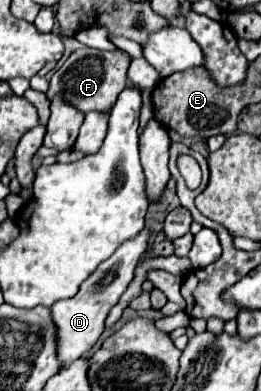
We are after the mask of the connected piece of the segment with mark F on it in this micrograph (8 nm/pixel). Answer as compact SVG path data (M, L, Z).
M94 48L74 50L50 80L50 100L60 96L64 102L72 104L84 114L92 110L108 112L128 82L126 78L128 60L130 60L128 54L122 54L122 52L102 52Z

